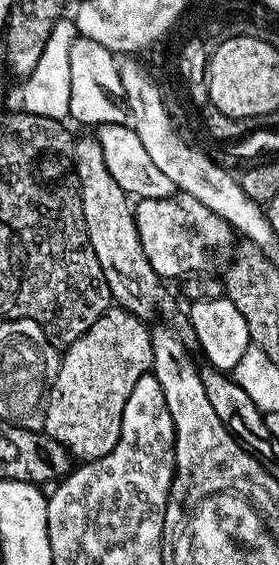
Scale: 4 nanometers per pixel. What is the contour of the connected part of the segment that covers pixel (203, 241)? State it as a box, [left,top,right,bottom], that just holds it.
[136,192,236,278]

